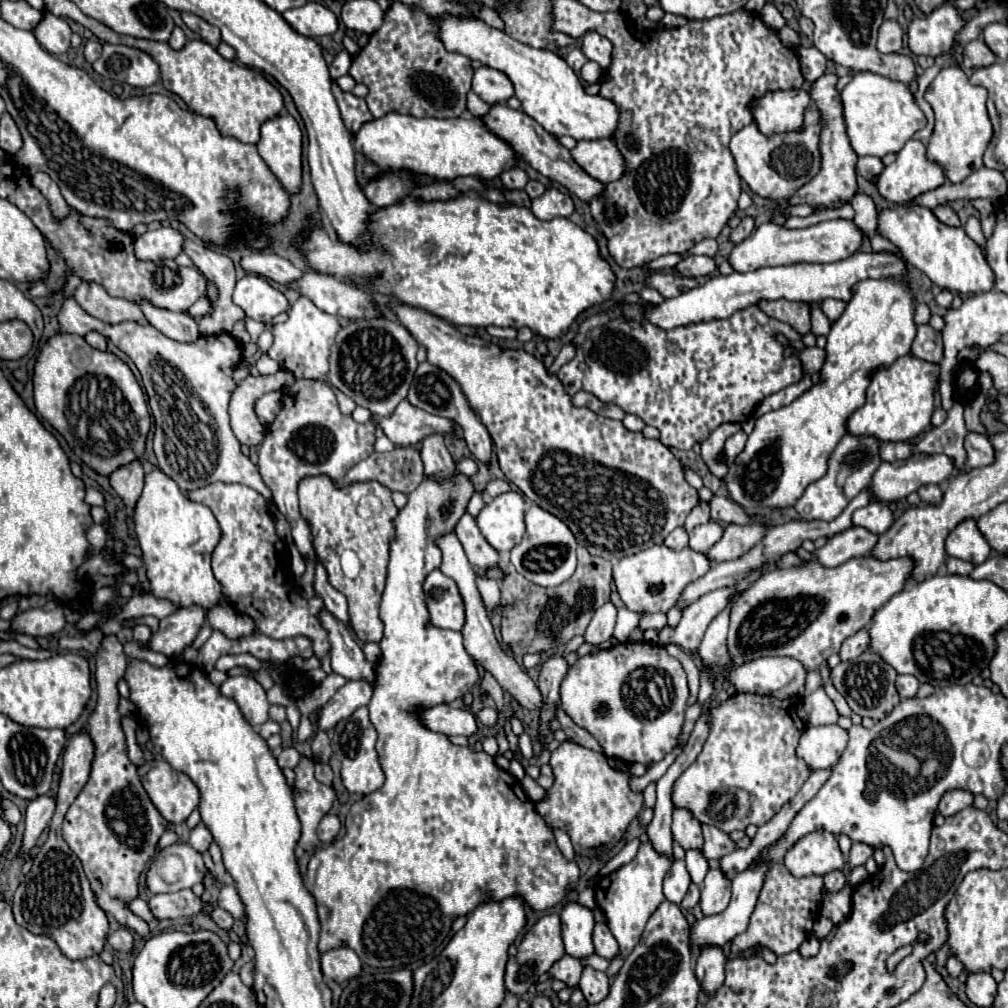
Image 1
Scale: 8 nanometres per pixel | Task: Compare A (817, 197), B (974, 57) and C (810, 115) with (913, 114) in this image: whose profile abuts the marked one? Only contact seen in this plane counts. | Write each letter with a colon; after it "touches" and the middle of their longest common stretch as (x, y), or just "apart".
A: touches (845, 127)
B: apart
C: apart

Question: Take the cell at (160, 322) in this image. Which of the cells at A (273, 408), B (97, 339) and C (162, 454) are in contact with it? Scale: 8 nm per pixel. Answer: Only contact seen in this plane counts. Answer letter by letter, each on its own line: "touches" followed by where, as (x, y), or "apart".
A: apart
B: apart
C: touches (171, 337)

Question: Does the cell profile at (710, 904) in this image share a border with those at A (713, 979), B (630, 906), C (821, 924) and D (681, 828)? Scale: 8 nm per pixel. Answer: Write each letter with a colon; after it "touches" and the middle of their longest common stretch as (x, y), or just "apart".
A: apart
B: apart
C: apart
D: apart

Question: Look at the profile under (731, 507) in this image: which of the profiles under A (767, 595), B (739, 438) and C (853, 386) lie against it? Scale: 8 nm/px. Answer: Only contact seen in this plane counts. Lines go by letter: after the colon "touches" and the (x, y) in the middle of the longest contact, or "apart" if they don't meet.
A: apart
B: apart
C: touches (739, 504)

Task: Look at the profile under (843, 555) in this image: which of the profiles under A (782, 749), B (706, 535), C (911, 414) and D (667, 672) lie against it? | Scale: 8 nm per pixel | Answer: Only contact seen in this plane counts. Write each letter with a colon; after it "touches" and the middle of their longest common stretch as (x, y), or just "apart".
A: apart
B: apart
C: apart
D: apart

